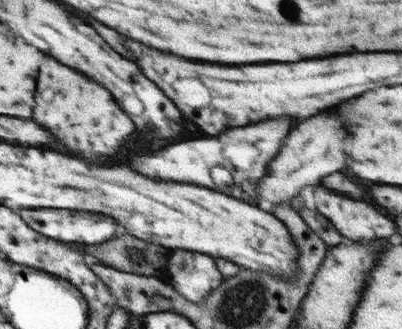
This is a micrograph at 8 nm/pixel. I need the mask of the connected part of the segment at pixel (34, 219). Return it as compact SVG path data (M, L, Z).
M39 208L23 210L21 216L45 236L87 245L101 245L111 240L117 232L115 220L91 214L91 212L69 212L61 208Z

